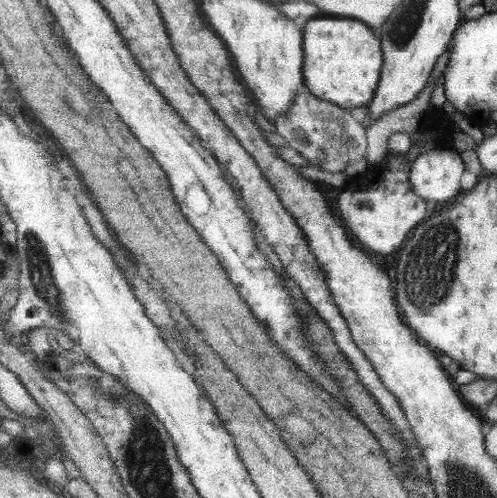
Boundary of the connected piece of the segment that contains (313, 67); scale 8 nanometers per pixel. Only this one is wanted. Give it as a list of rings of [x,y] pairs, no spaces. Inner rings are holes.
[[[329,16],[311,18],[304,29],[304,75],[306,88],[317,98],[332,102],[348,110],[367,107],[376,98],[375,91],[380,83],[382,68],[384,67],[384,52],[379,33],[367,24],[347,17]]]

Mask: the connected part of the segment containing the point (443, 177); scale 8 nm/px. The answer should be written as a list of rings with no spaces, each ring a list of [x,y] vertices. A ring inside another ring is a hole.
[[[453,148],[430,150],[412,162],[410,181],[417,196],[427,202],[450,204],[462,192],[465,162]]]

